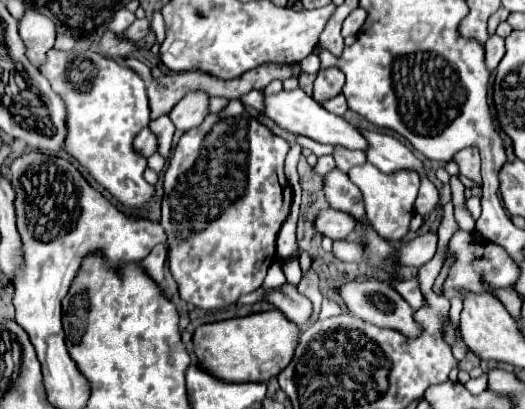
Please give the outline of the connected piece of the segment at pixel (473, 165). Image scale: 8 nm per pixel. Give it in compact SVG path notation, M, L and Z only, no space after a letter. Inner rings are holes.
M467 147L467 149L461 149L457 155L455 155L455 161L459 163L459 169L461 169L461 175L473 179L477 185L481 185L481 173L479 173L479 151L475 147Z

